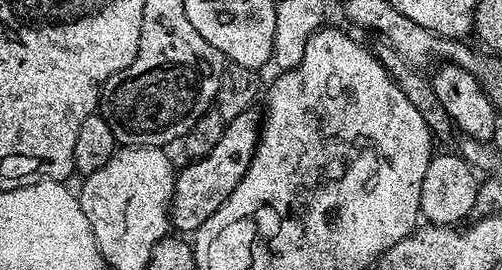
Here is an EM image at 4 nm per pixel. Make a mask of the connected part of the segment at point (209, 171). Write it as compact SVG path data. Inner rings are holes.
M251 109L229 120L224 129L224 137L220 137L216 149L212 149L212 153L202 159L187 162L187 167L175 174L170 202L170 221L175 228L179 227L187 233L197 231L200 225L204 225L204 221L208 221L208 217L212 217L212 213L216 213L216 209L220 209L220 205L224 205L224 201L228 201L228 197L232 197L258 147L260 115L256 112Z

